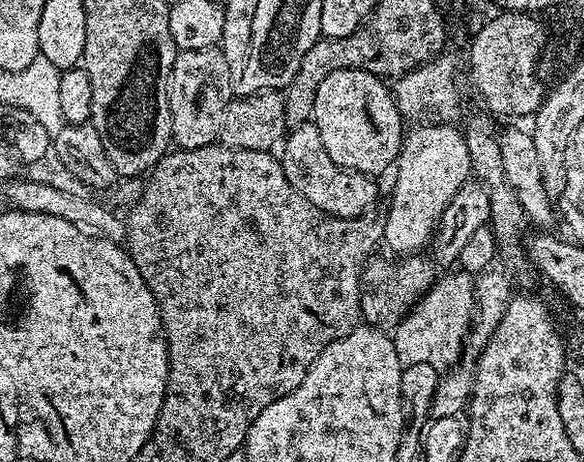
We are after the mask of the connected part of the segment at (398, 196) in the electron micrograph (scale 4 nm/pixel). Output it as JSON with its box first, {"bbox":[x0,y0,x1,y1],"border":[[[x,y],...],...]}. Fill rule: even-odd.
{"bbox":[382,122,471,254],"border":[[[426,122],[415,132],[405,133],[402,149],[398,152],[396,167],[393,169],[394,193],[390,196],[390,209],[386,212],[386,220],[382,224],[382,240],[394,252],[402,254],[418,254],[422,247],[431,243],[438,227],[438,219],[444,214],[446,207],[456,198],[456,190],[471,179],[468,146],[465,145],[463,133],[450,122]]]}

